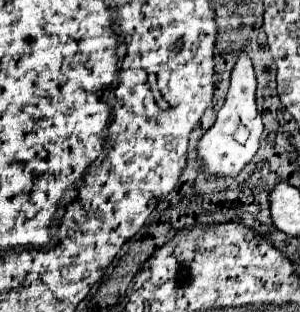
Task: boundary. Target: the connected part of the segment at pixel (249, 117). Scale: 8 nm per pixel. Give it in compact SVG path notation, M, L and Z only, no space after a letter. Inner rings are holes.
M241 53L231 71L231 87L227 91L225 105L219 109L215 125L203 135L199 143L199 159L209 173L215 173L225 179L235 179L239 171L257 153L259 137L263 133L263 123L255 105L255 89L257 89L257 79L255 79L253 63L245 53Z

